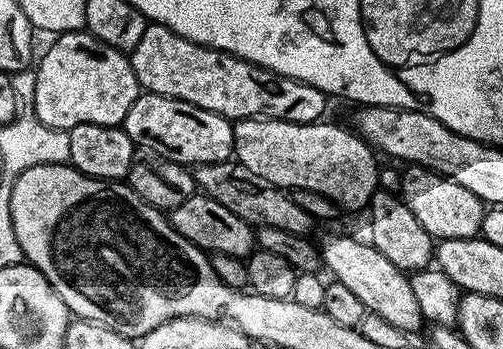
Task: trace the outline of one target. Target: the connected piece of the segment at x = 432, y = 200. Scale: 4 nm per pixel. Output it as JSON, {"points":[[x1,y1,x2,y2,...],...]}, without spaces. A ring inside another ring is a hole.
{"points":[[408,166,403,171,403,189,401,198,405,206,425,225,425,229,436,240,473,239,482,232,485,204,465,185,457,185,449,177,428,171,425,167]]}

